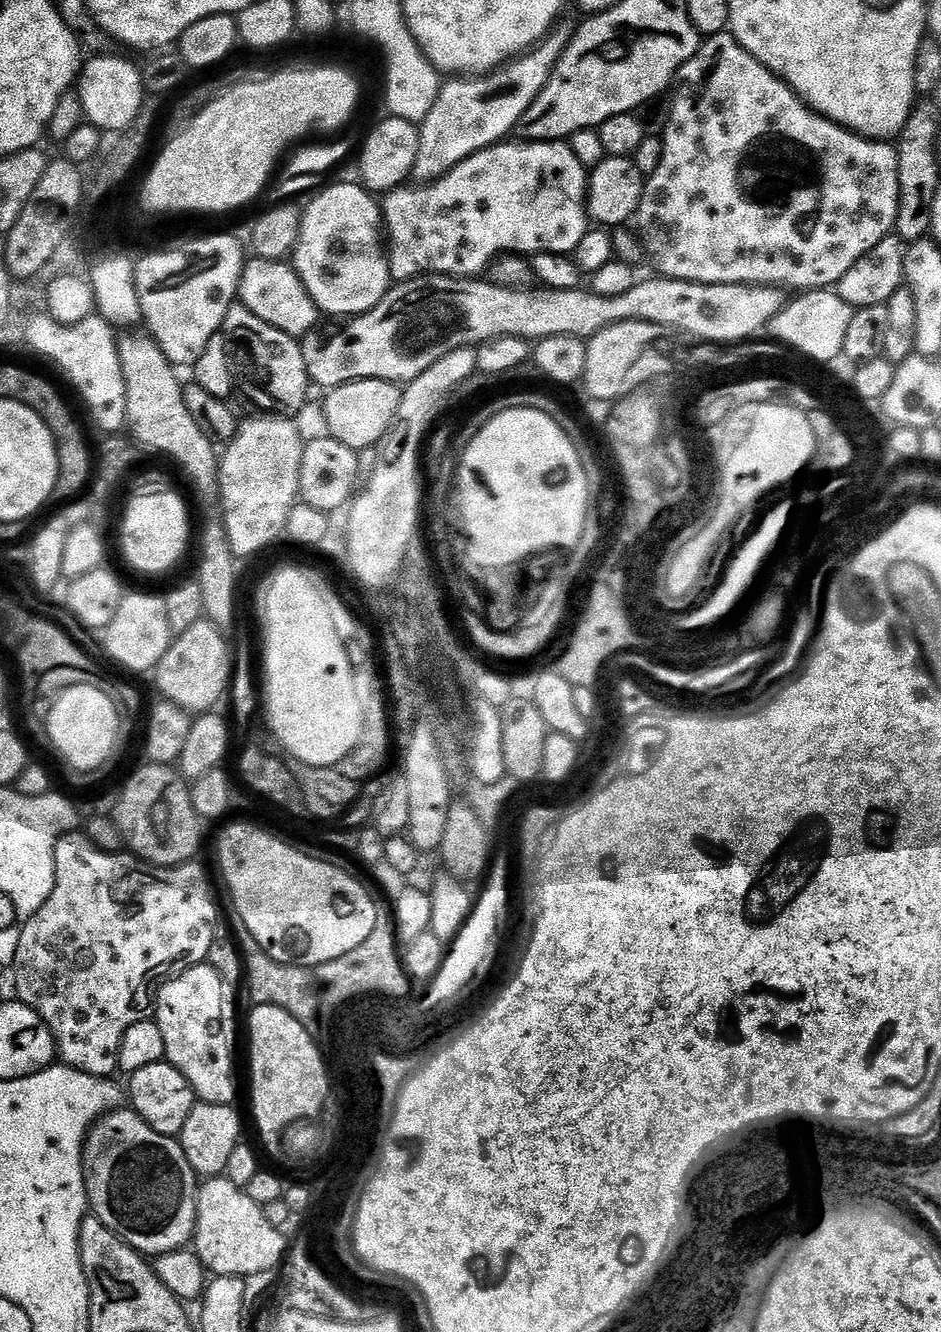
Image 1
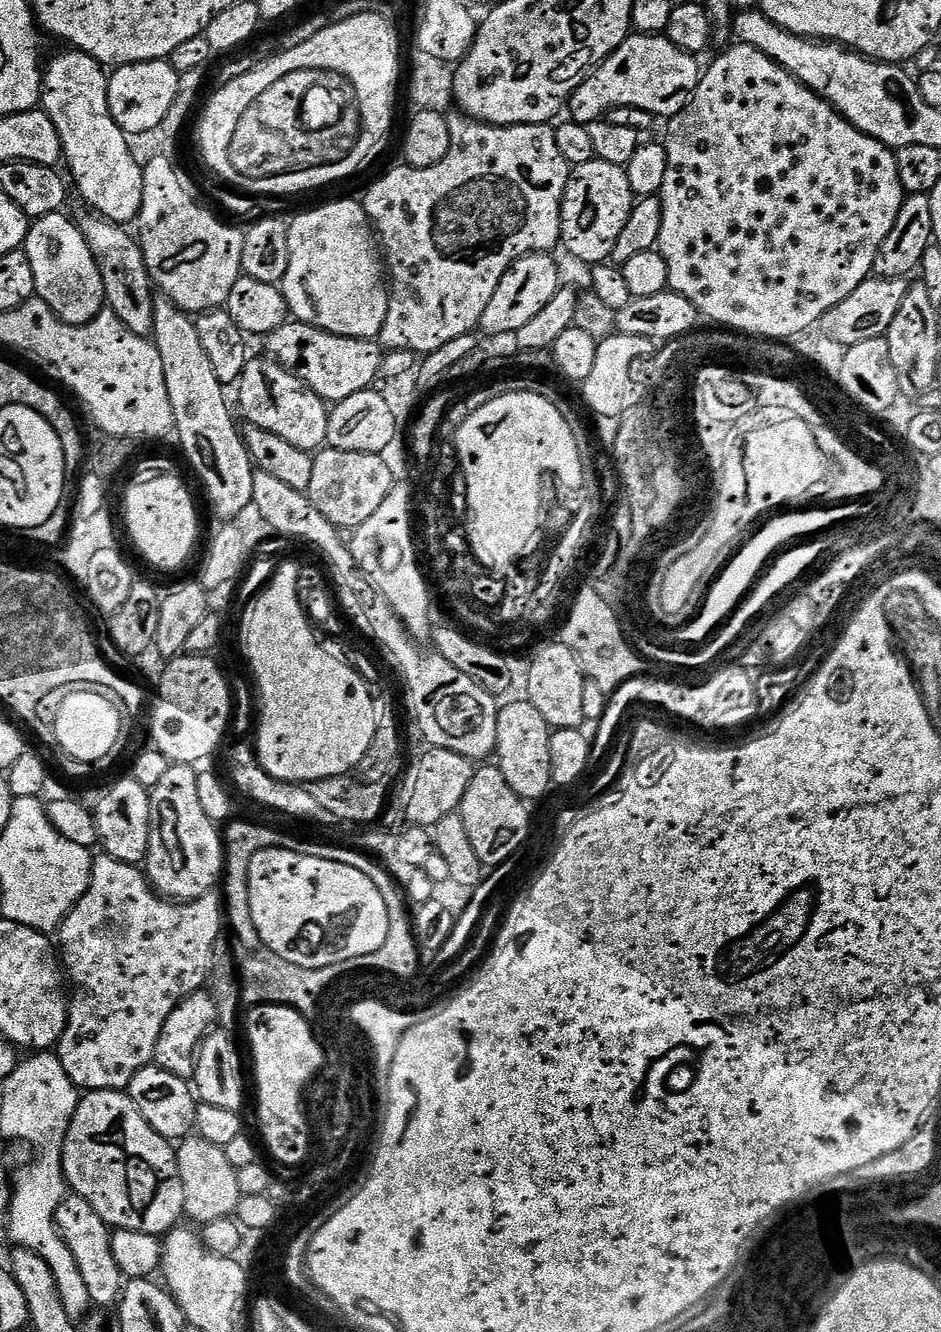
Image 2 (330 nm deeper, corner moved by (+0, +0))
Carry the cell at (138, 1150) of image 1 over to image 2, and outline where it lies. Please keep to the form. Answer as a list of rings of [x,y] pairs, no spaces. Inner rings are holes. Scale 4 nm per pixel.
[[[85,1091],[79,1097],[76,1113],[64,1137],[62,1153],[64,1178],[75,1195],[86,1198],[100,1217],[113,1229],[138,1230],[142,1234],[163,1237],[181,1223],[184,1216],[184,1191],[176,1161],[176,1148],[159,1136],[142,1118],[127,1091]]]

